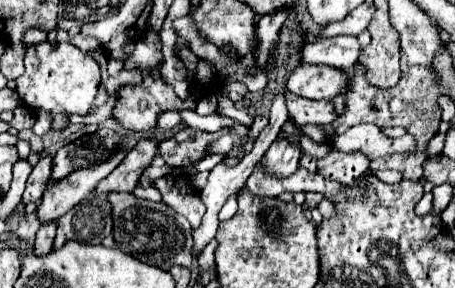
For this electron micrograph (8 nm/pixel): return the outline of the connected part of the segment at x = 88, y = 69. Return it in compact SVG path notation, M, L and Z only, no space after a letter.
M32 44L24 58L24 74L16 80L16 92L22 96L24 104L30 108L42 108L54 114L54 126L62 128L66 114L86 116L94 104L94 96L100 84L100 68L96 60L78 50L72 44Z

